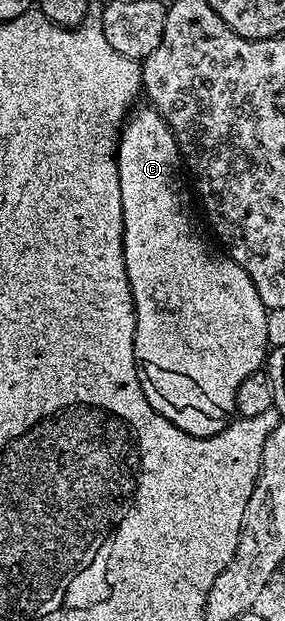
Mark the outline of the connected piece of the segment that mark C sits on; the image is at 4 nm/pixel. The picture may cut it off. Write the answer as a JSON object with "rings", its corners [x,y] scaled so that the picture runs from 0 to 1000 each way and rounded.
{"rings":[[[533,171],[505,172],[495,176],[484,172],[435,195],[411,229],[411,279],[418,280],[418,312],[432,332],[432,415],[439,417],[439,433],[467,475],[467,498],[481,507],[474,531],[467,533],[467,568],[481,578],[481,607],[502,622],[502,634],[516,641],[516,647],[530,647],[537,659],[558,667],[572,667],[572,673],[586,673],[604,683],[628,686],[628,692],[642,692],[674,702],[747,702],[751,697],[775,696],[789,689],[811,665],[821,662],[825,634],[839,625],[839,615],[877,605],[884,599],[905,597],[937,578],[937,556],[944,554],[937,499],[923,493],[881,448],[867,448],[856,435],[800,409],[786,404],[758,406],[705,382],[705,374],[691,369],[674,345],[646,335],[649,309],[635,304],[639,279],[628,275],[642,264],[642,253],[635,243],[621,238],[607,211]]]}

